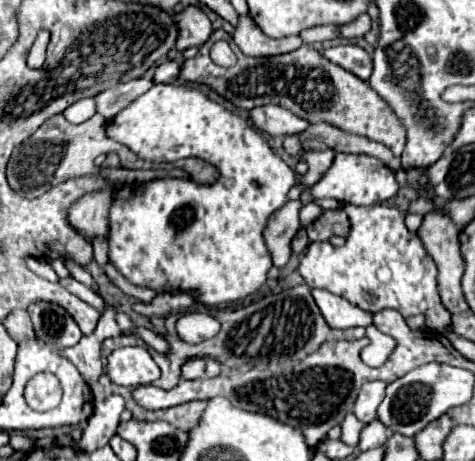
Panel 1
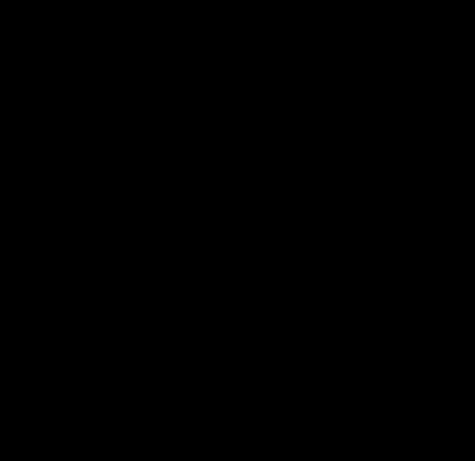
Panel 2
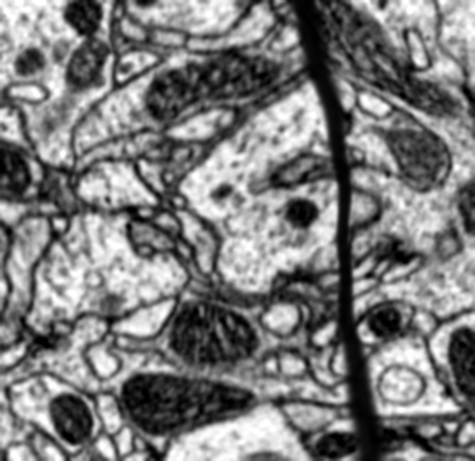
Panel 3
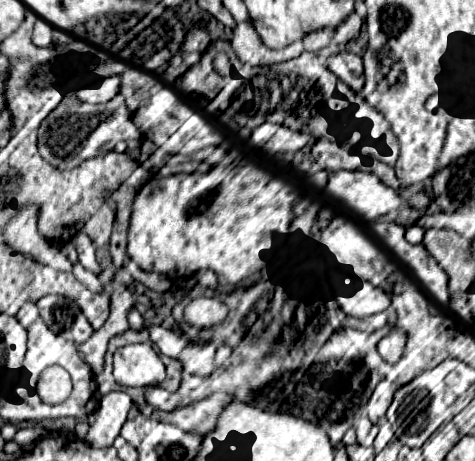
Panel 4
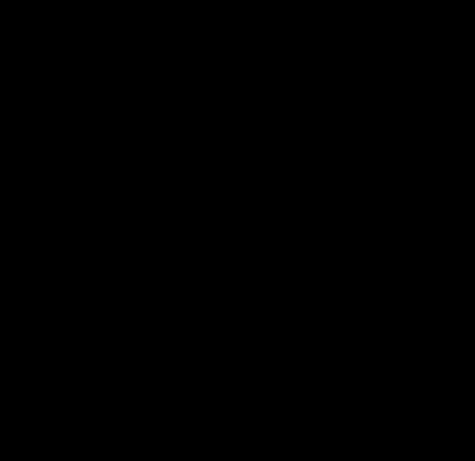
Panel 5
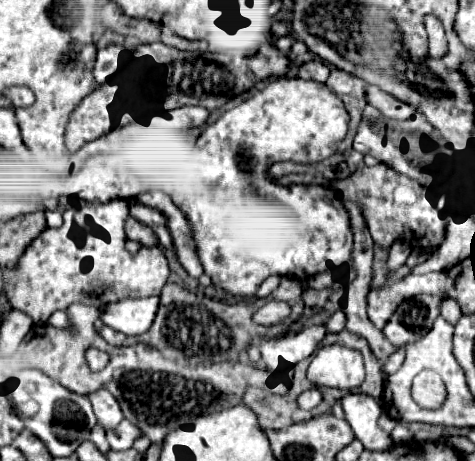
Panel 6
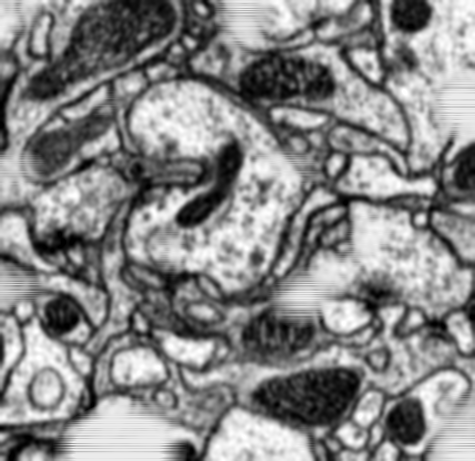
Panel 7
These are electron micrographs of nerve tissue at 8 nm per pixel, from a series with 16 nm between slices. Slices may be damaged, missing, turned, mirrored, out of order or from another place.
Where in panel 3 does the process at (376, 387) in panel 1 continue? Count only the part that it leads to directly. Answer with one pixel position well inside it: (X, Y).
(106, 405)

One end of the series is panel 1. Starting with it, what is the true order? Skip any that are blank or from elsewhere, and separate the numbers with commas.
1, 3, 4, 6, 7

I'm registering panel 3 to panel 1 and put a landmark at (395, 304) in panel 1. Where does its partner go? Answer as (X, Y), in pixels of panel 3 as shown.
(82, 310)

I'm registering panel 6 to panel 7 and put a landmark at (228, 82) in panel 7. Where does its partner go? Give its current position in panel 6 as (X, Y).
(246, 82)

